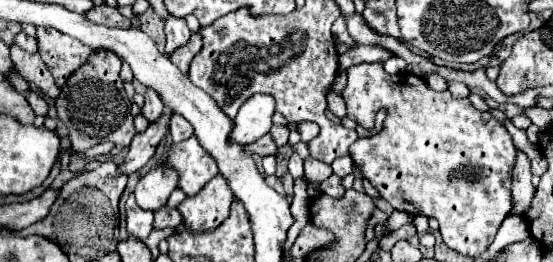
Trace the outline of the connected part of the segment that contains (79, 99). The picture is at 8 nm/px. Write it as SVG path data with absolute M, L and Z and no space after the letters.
M94 52L94 56L90 56L86 64L72 72L68 82L60 90L60 96L56 98L58 118L66 124L72 140L72 152L76 152L70 158L70 170L74 170L72 160L86 154L88 148L100 142L112 142L114 152L120 152L122 148L130 146L132 138L136 136L134 118L130 114L130 100L126 98L124 84L118 76L120 68L122 60L118 56L110 52Z

